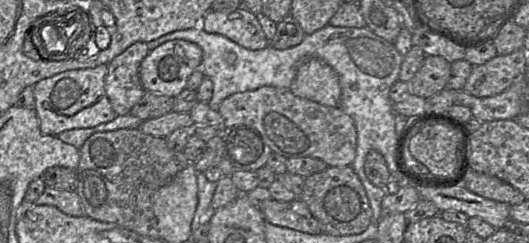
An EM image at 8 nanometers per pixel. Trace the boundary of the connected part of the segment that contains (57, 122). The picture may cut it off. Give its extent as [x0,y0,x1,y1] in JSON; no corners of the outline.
[33,66,117,135]

